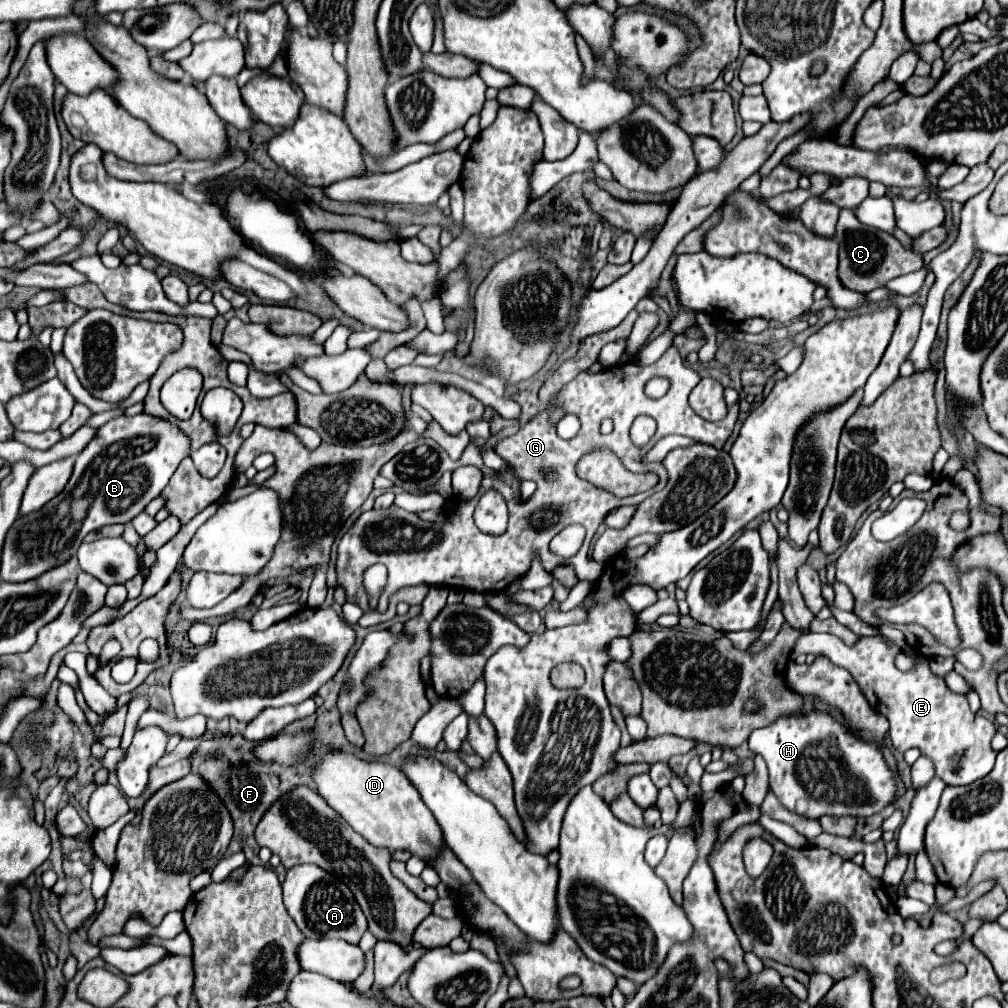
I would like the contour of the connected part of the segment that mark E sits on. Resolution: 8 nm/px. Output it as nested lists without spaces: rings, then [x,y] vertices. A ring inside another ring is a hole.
[[[803,634],[797,640],[791,658],[797,658],[799,654],[823,654],[833,664],[843,666],[855,678],[865,698],[871,698],[871,694],[877,698],[877,710],[887,716],[891,724],[889,736],[895,750],[905,752],[913,746],[919,748],[923,756],[933,760],[935,774],[945,784],[963,786],[985,778],[993,770],[997,758],[997,752],[991,748],[991,740],[997,734],[997,722],[979,712],[971,712],[967,698],[951,692],[945,680],[929,670],[929,660],[919,657],[913,649],[903,650],[917,658],[911,672],[897,670],[893,660],[899,652],[901,648],[889,646],[881,634],[859,636],[853,646],[847,646],[841,638],[831,634]]]

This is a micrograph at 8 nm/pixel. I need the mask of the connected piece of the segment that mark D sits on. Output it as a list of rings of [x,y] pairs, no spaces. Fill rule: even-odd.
[[[329,752],[315,768],[315,782],[325,802],[371,844],[391,852],[407,850],[427,866],[433,866],[441,850],[447,848],[437,820],[401,770],[381,762],[365,762],[353,754]]]

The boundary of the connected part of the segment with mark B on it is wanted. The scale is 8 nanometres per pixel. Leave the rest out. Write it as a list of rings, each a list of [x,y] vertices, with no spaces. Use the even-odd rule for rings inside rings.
[[[147,414],[109,420],[97,428],[95,438],[77,456],[73,474],[63,492],[41,510],[15,520],[5,538],[1,578],[5,582],[37,578],[77,552],[83,536],[91,530],[129,522],[161,494],[179,462],[189,454],[189,438],[165,420]],[[141,466],[145,466],[145,474],[131,474]]]

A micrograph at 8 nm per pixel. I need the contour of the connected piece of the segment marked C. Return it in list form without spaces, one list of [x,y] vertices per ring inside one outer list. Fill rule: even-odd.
[[[841,210],[835,238],[839,242],[839,278],[847,288],[851,288],[855,292],[867,294],[875,288],[885,286],[889,280],[893,280],[897,276],[923,268],[921,254],[905,250],[895,236],[891,236],[883,230],[867,228],[865,224],[861,224],[855,218],[853,210]]]

